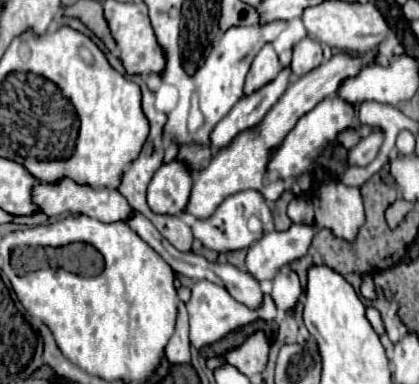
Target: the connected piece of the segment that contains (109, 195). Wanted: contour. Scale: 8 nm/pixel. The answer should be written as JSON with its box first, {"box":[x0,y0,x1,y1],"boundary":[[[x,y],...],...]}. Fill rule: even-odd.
{"box":[33,180,135,224],"boundary":[[[61,180],[61,184],[39,184],[37,188],[33,188],[33,202],[37,206],[41,206],[41,212],[51,218],[55,218],[63,212],[71,212],[71,214],[87,214],[105,224],[111,224],[111,222],[125,222],[125,220],[133,218],[133,214],[135,214],[133,208],[129,206],[129,202],[117,190],[89,188],[89,186],[75,184],[73,180]]]}

